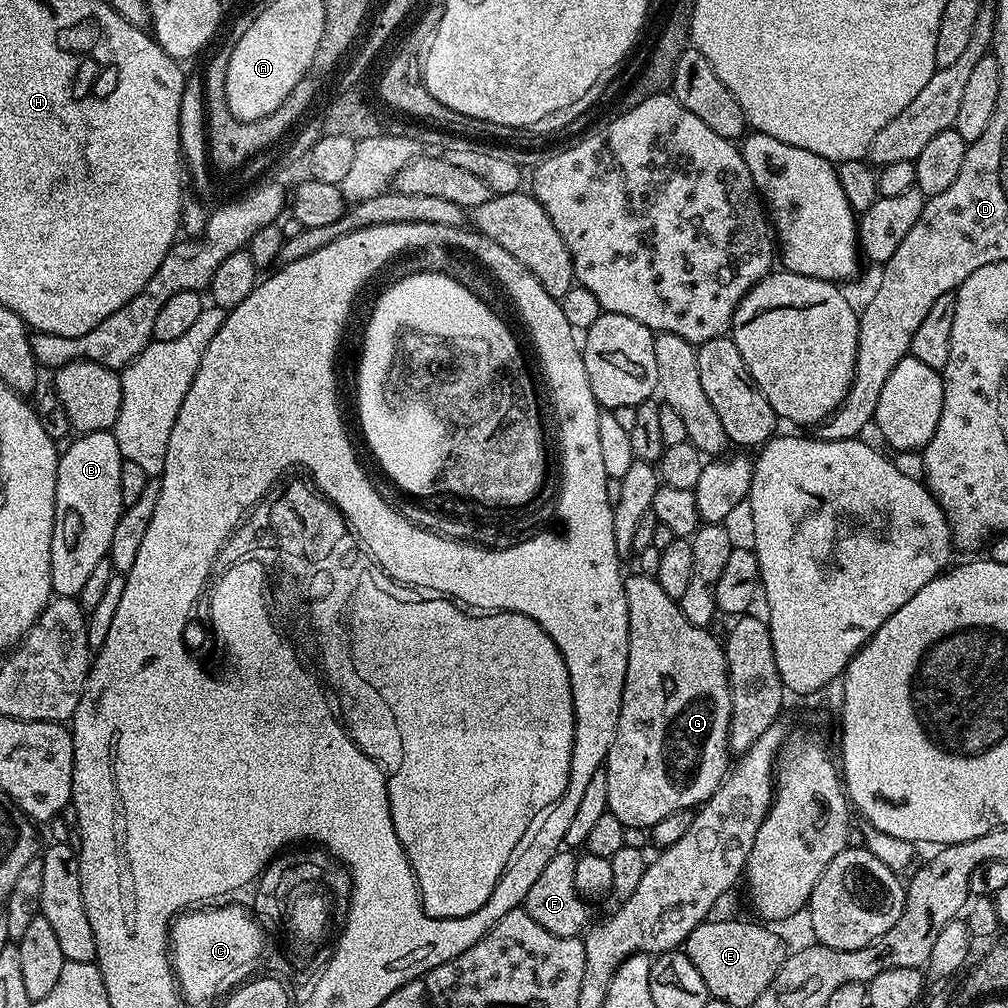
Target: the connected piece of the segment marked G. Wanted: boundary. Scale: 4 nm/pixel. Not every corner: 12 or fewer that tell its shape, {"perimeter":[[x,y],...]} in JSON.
{"perimeter":[[625,579],[608,811],[650,830],[730,771],[728,663]]}

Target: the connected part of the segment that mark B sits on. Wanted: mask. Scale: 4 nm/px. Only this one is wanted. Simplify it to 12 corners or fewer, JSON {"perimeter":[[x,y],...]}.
{"perimeter":[[115,431],[56,462],[52,591],[79,597],[122,524]]}

